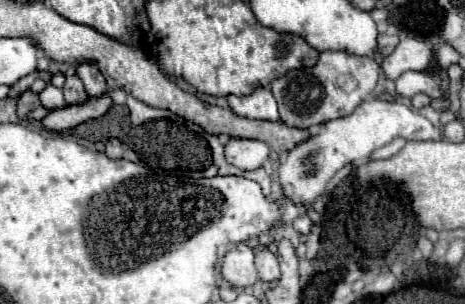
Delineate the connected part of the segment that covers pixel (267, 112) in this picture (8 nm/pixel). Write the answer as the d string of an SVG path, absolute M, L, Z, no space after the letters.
M255 88L247 96L227 96L231 110L249 120L279 120L277 102L269 88Z

